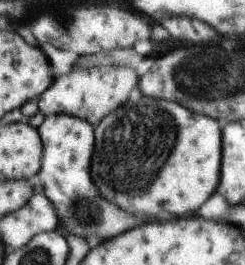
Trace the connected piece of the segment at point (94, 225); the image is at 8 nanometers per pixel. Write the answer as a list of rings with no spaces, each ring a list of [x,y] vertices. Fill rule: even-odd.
[[[46,115],[38,132],[43,143],[43,157],[36,181],[43,186],[45,197],[55,205],[59,227],[71,235],[83,237],[90,247],[95,247],[103,239],[115,237],[137,223],[137,219],[133,221],[131,217],[133,213],[125,213],[115,203],[107,201],[91,179],[95,139],[90,123],[72,115]]]

